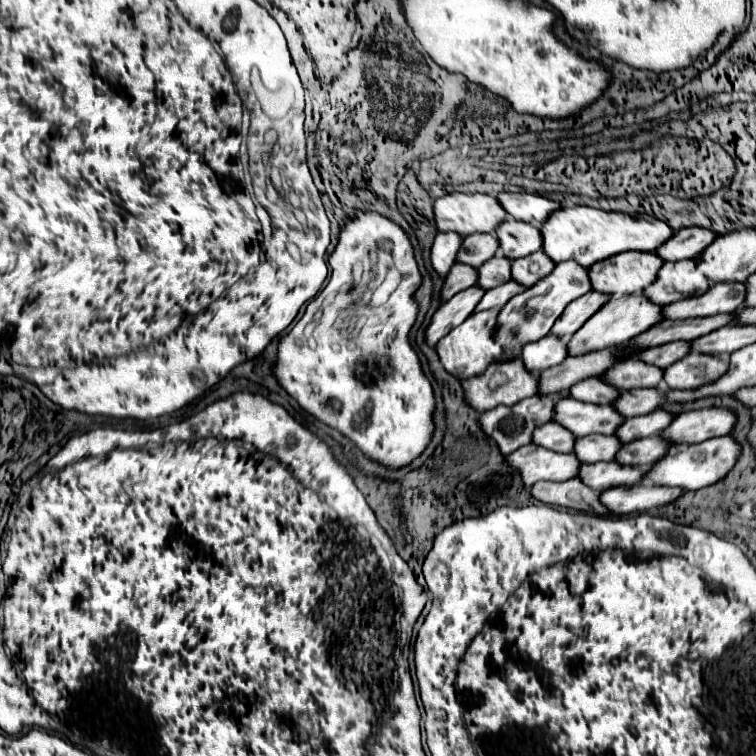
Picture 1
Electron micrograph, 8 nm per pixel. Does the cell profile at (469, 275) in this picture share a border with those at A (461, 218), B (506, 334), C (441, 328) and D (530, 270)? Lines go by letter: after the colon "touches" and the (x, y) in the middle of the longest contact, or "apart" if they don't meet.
A: apart
B: apart
C: touches (460, 291)
D: apart

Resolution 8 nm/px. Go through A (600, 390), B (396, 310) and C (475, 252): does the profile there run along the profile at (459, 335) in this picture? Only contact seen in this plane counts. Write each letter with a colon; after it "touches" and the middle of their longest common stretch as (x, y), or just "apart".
A: apart
B: apart
C: apart

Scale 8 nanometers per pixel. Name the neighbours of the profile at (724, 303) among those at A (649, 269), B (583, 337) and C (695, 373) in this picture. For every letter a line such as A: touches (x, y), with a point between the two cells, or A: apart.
A: apart
B: touches (661, 312)
C: apart

